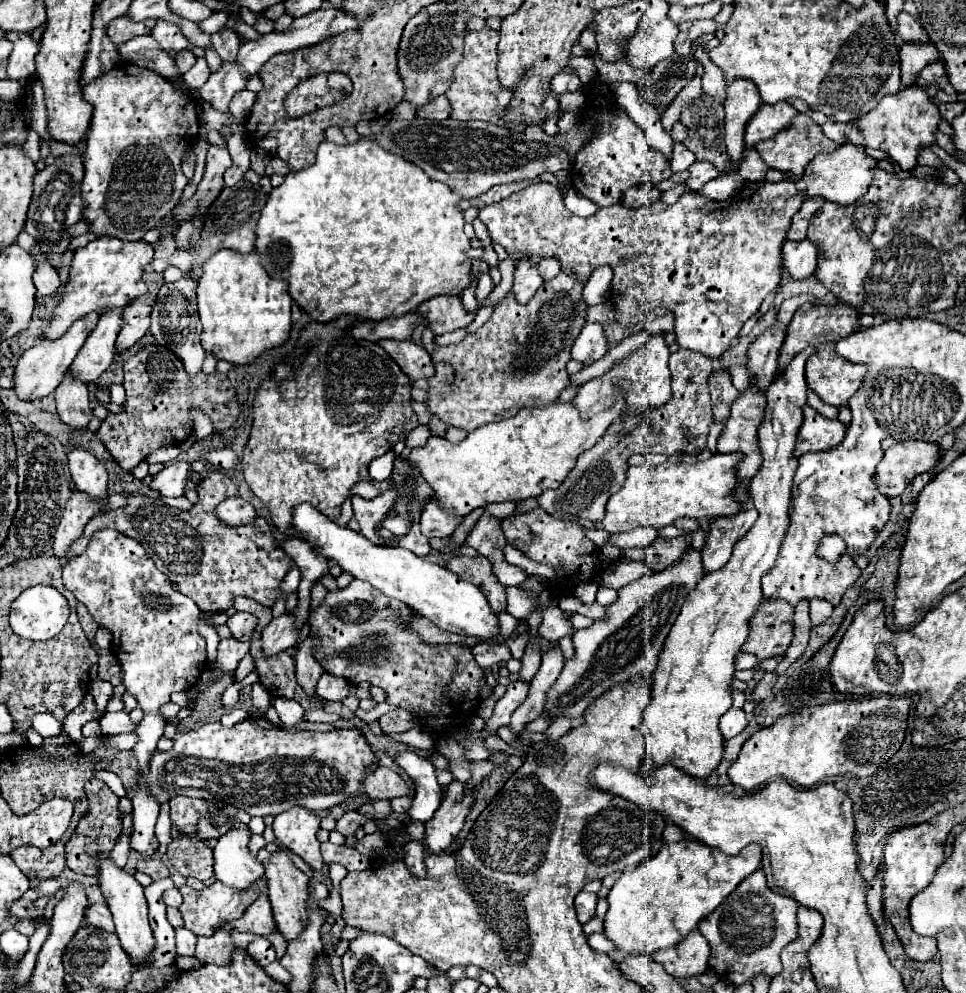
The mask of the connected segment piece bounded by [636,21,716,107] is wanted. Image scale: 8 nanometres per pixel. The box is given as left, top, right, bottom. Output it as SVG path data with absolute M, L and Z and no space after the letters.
M692 21L692 23L680 23L678 29L680 29L680 33L678 33L678 37L676 37L676 53L674 53L670 59L666 59L666 61L662 61L662 63L658 63L656 67L652 67L652 69L648 71L646 81L644 81L644 83L640 81L640 83L636 85L638 91L640 91L640 95L642 95L650 105L654 105L654 107L670 107L672 101L676 99L678 91L682 91L682 89L686 87L686 83L688 83L690 79L694 79L696 61L694 61L694 55L690 55L690 43L692 43L696 37L704 35L704 33L714 33L714 31L716 31L716 23L714 23L714 21Z

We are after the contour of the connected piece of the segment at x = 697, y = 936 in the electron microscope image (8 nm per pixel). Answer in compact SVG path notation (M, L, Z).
M692 931L680 945L654 953L654 961L664 965L672 977L698 977L708 969L710 945L700 931Z

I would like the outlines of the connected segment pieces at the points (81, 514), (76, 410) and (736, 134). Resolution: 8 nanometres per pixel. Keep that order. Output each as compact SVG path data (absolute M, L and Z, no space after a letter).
M72 493L72 497L66 503L64 509L64 517L58 525L56 537L54 537L54 555L58 559L66 559L70 545L82 537L84 533L84 525L96 515L100 513L100 505L96 501L92 501L88 495L84 493Z
M66 375L60 387L54 391L54 397L62 423L76 431L88 427L92 419L92 409L88 401L88 387L84 383L74 381L70 375Z
M736 79L726 89L726 153L730 157L732 165L742 163L742 153L746 149L744 145L744 129L748 121L754 117L756 109L760 107L760 95L752 81L748 79Z

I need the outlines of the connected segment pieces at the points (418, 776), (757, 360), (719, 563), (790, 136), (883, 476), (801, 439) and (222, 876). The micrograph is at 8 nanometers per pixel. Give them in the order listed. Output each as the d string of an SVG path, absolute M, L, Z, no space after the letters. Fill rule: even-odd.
M402 751L394 755L394 761L416 781L416 795L410 807L410 815L414 821L430 821L434 811L440 807L440 791L442 787L436 781L434 765L418 757L414 751Z
M778 327L766 329L748 349L748 367L754 369L754 377L750 385L760 387L762 391L768 389L772 377L776 375L778 367L778 351L784 343L784 331Z
M746 509L732 517L718 517L710 525L710 537L706 539L706 545L702 551L702 561L706 571L716 571L726 565L728 557L732 555L734 543L740 537L744 537L744 533L748 533L756 517L758 517L756 509Z
M798 115L788 129L784 129L782 133L778 133L776 137L772 137L768 141L760 141L760 145L754 145L754 149L760 153L766 167L778 169L782 173L792 173L794 177L800 177L804 173L804 165L808 165L808 161L812 161L812 157L816 153L832 151L836 147L838 145L832 139L828 139L822 133L822 129L816 123L812 123L812 119L808 115Z
M904 441L890 447L876 473L874 481L882 495L898 497L906 485L920 473L930 471L940 461L940 449L936 443L924 441Z
M804 405L804 423L800 427L794 456L799 458L810 451L826 451L842 443L846 427L836 419L826 419L810 405Z
M238 825L218 839L214 847L214 873L216 879L234 889L250 889L264 877L264 865L260 865L248 851L250 831L246 825Z

